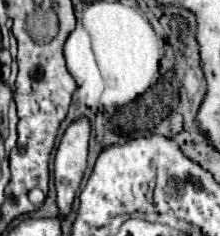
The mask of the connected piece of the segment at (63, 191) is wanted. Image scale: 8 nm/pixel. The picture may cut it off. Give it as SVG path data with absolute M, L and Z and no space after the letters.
M79 117L65 129L63 139L57 147L55 187L57 187L57 201L63 215L71 211L73 197L85 173L89 137L91 137L91 121L87 117Z

